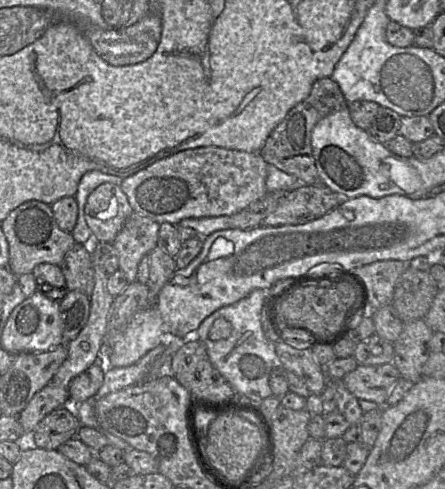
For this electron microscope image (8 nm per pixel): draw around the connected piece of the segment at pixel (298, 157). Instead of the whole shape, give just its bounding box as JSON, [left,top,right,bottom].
[259,77,346,185]

